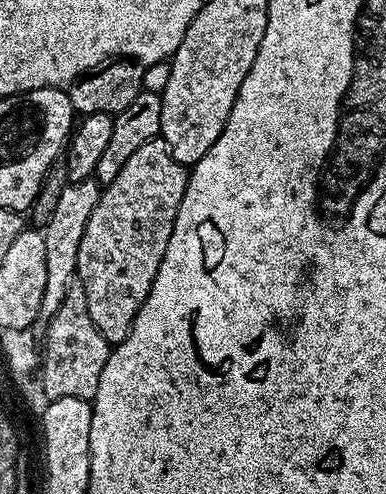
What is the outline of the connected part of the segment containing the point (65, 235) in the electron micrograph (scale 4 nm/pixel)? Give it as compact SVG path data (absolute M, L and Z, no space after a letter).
M92 178L77 184L69 182L62 190L62 195L58 197L58 206L50 222L43 225L46 242L46 290L42 293L41 321L48 321L56 313L58 306L62 306L62 298L66 298L66 286L70 286L70 278L76 275L78 246L82 242L82 234L86 230L90 214L94 206L98 206L101 191L101 185Z

